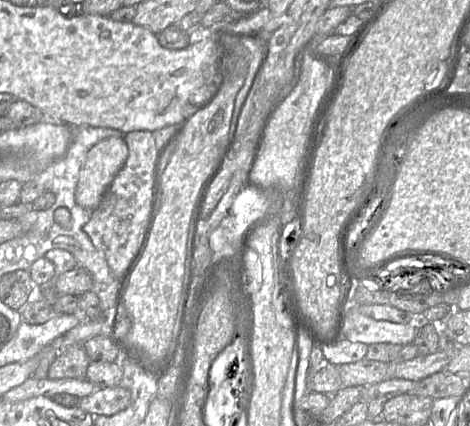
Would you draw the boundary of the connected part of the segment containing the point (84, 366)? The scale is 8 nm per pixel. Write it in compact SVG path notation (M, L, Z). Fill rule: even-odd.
M83 344L59 349L58 356L49 367L48 378L52 380L64 378L86 379L90 363L91 361L83 349Z

